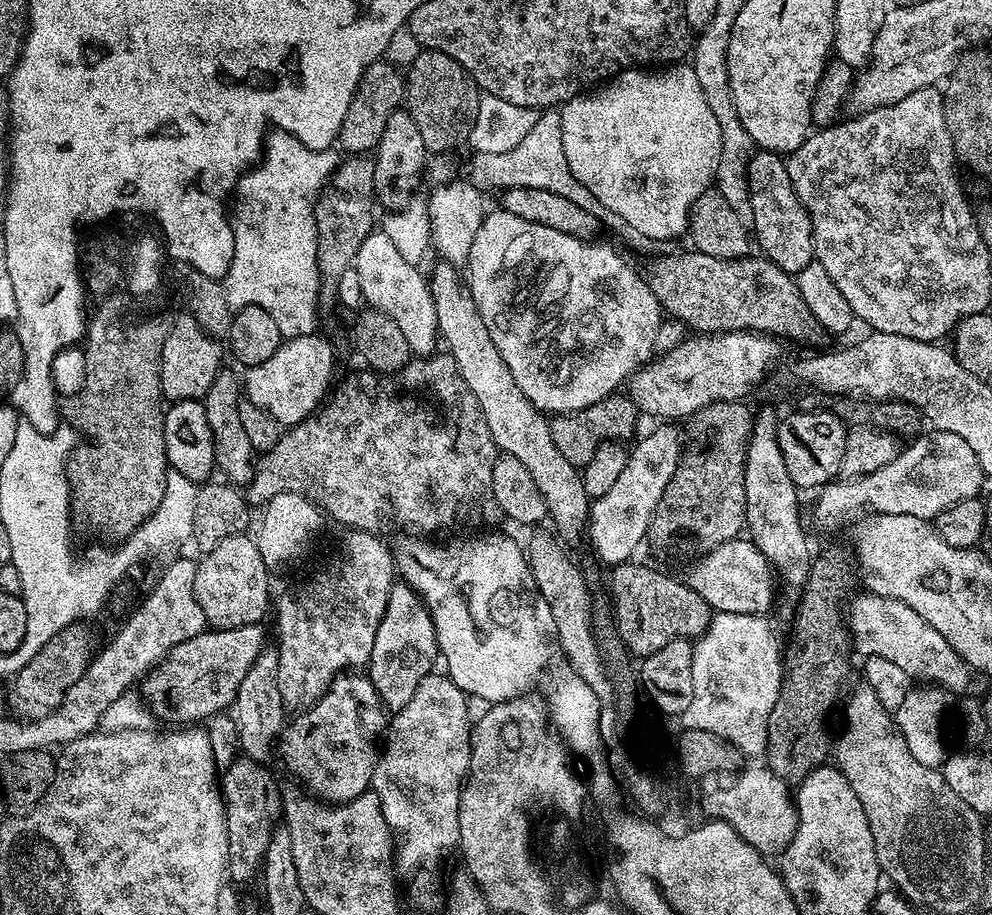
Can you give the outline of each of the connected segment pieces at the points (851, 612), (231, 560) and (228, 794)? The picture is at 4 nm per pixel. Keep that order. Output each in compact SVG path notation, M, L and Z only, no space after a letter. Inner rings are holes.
M862 592L862 595L856 598L854 596L849 601L846 608L846 623L853 649L857 649L862 654L861 657L887 658L901 667L909 678L918 678L920 680L917 681L941 686L953 695L969 690L972 684L972 670L950 646L950 642L905 603Z
M241 534L226 538L226 542L218 542L214 550L203 553L202 559L196 566L194 594L198 598L198 606L202 606L205 621L213 629L259 624L265 619L263 616L267 612L269 615L270 569L251 535Z
M247 758L235 759L225 767L220 778L227 838L227 875L236 884L248 882L259 873L269 838L280 811L282 790L265 765ZM276 820L276 822L275 822Z

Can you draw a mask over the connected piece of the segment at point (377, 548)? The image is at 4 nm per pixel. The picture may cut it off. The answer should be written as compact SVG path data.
M348 530L343 533L344 541L340 544L340 553L332 560L329 568L324 568L321 572L316 572L309 578L305 584L297 586L293 592L288 592L280 600L280 605L275 605L274 616L276 612L276 632L280 635L280 644L278 643L278 691L284 699L285 705L292 710L303 710L309 704L313 704L321 694L327 692L328 687L332 684L332 679L349 670L360 670L365 667L370 658L370 650L374 650L374 634L378 634L378 622L386 614L386 600L390 598L390 590L398 573L394 567L393 551L383 544L379 535L372 532L362 532L359 530Z

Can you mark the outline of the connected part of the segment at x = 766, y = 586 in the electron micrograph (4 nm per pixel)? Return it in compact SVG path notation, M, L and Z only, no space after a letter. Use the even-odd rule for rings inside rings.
M747 538L722 542L705 556L693 559L688 568L686 583L698 594L713 613L750 614L764 616L772 608L772 599L778 596L778 584L768 559Z

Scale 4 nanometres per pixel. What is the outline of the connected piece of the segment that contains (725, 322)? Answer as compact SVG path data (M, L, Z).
M695 250L687 251L681 256L664 256L661 260L654 261L652 269L646 272L648 285L654 290L661 309L669 317L700 334L762 332L765 336L783 338L785 341L797 340L800 344L819 342L820 336L822 337L820 324L814 314L810 314L806 302L802 302L802 294L789 273L756 254L746 255L740 260L723 260L710 258L710 254Z

